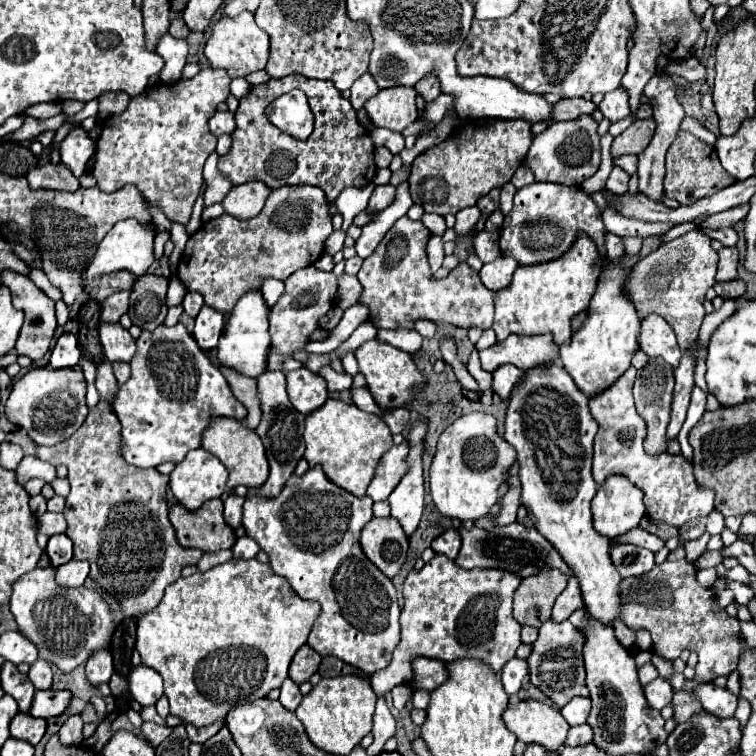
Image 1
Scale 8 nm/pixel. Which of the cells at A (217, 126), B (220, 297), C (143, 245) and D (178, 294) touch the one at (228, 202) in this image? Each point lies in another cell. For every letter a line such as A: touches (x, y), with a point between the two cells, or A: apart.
A: apart
B: touches (251, 217)
C: apart
D: apart

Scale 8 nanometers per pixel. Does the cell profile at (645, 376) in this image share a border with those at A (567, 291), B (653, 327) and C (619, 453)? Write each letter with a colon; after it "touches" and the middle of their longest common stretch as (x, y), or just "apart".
A: apart
B: touches (664, 360)
C: touches (643, 418)

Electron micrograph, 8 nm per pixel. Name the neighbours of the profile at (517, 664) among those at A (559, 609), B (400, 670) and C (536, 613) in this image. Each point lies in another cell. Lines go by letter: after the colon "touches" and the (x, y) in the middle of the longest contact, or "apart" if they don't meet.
A: apart
B: touches (504, 665)
C: apart

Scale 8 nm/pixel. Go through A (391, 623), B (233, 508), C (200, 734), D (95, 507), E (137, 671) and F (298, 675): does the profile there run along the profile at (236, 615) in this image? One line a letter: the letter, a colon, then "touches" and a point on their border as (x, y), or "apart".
A: touches (299, 596)
B: apart
C: touches (205, 725)
D: touches (161, 599)
E: touches (158, 673)
F: touches (293, 655)

